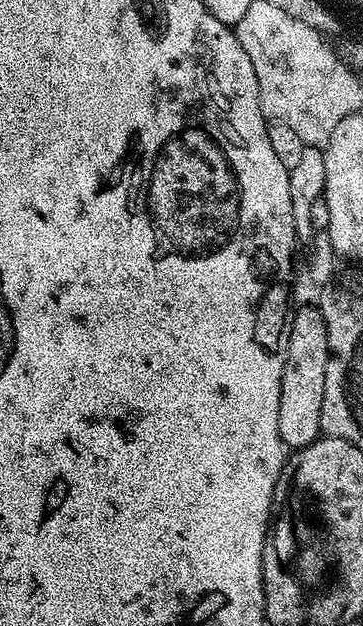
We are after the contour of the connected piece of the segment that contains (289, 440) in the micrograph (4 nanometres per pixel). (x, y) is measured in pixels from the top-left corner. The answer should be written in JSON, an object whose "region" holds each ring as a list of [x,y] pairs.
{"region":[[[298,306],[289,321],[287,361],[279,393],[279,437],[286,448],[302,449],[322,434],[323,389],[327,381],[329,338],[320,306]]]}

